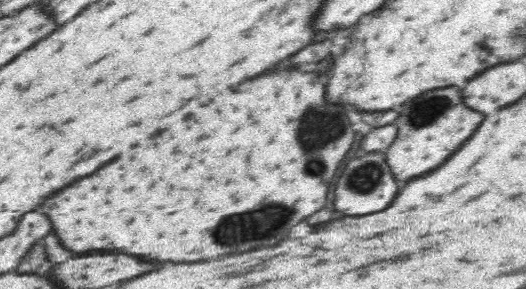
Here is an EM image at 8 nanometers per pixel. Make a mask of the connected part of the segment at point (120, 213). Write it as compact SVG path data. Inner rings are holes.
M294 69L258 75L218 95L210 111L202 105L198 109L182 113L182 121L166 125L156 137L122 153L90 177L56 191L40 205L50 215L68 249L118 249L142 253L142 257L158 257L158 261L202 261L234 251L244 253L276 245L292 225L326 205L332 179L356 141L346 105L328 101L326 85L320 81L318 71ZM284 89L290 103L284 103ZM198 109L202 113L194 115ZM176 199L180 199L180 209L170 207Z

